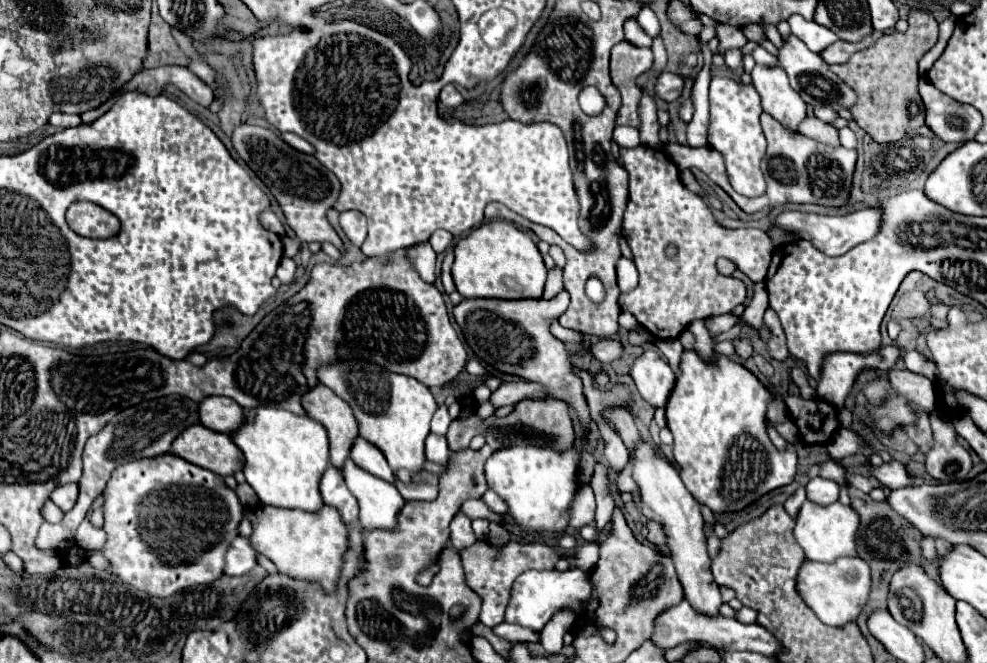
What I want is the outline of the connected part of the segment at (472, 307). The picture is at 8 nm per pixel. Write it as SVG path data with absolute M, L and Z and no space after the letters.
M563 290L551 300L461 300L453 308L455 322L463 330L469 348L489 366L543 384L557 400L569 402L581 394L581 380L571 372L571 354L565 344L549 332L549 322L569 306L569 292Z

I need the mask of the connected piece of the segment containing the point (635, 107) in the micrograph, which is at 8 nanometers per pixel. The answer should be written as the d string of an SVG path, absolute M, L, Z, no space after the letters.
M619 42L611 50L611 80L621 92L623 108L617 114L617 124L641 128L639 118L639 98L641 88L637 88L635 80L647 72L653 64L651 48L637 48L629 42Z

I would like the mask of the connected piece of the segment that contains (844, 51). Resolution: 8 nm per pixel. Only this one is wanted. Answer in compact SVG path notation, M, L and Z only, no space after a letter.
M873 32L871 36L867 36L867 38L859 40L859 42L837 40L837 42L833 42L831 46L827 46L827 48L821 52L821 58L823 58L827 64L843 64L843 62L847 62L855 52L859 52L859 50L869 48L871 44L875 44L881 36L883 36L883 32Z

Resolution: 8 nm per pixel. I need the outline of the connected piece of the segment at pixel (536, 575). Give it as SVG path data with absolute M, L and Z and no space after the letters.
M569 568L565 572L527 570L513 584L511 600L509 600L509 606L505 612L505 620L521 624L525 628L533 628L539 632L553 618L553 614L557 614L559 610L573 610L577 616L581 610L585 612L587 602L591 600L591 594L593 594L591 572L585 572L581 568Z

